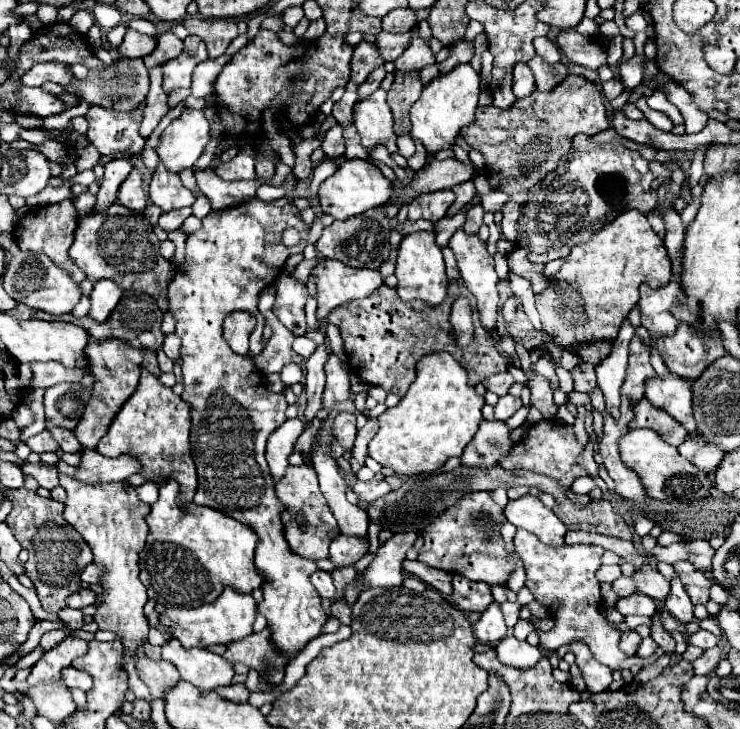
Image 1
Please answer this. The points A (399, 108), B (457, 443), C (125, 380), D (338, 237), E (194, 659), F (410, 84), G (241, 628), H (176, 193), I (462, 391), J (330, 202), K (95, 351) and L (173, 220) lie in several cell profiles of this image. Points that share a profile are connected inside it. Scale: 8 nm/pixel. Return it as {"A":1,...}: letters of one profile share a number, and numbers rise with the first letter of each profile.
{"A":1,"B":2,"C":3,"D":4,"E":5,"F":1,"G":6,"H":7,"I":2,"J":8,"K":3,"L":9}

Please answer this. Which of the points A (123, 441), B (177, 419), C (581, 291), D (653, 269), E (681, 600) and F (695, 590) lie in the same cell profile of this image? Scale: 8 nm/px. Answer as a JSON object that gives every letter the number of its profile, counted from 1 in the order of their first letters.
{"A":1,"B":1,"C":2,"D":2,"E":3,"F":4}

